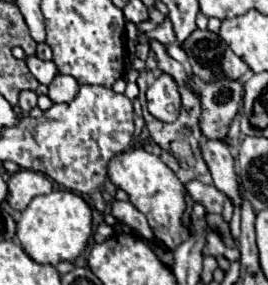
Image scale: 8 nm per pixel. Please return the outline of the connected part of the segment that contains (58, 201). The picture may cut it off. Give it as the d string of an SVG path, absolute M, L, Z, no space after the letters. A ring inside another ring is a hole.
M55 190L45 196L37 196L21 212L17 222L17 238L23 250L39 264L57 266L59 262L75 262L87 248L93 232L93 212L89 204L69 190Z

